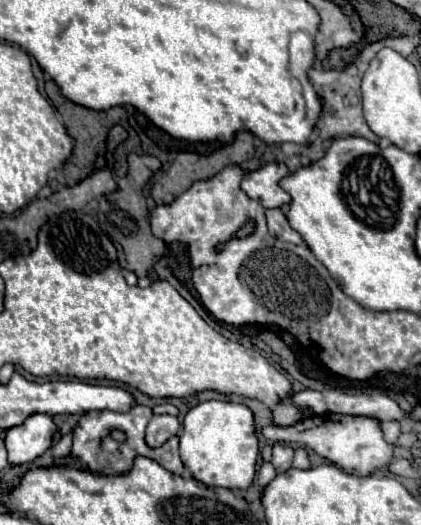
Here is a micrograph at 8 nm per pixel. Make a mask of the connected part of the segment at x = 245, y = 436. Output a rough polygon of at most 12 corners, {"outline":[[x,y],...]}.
{"outline":[[208,400],[184,418],[180,456],[206,486],[248,488],[254,412]]}

